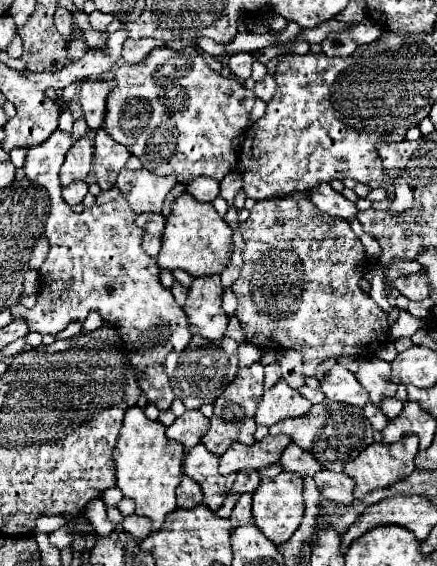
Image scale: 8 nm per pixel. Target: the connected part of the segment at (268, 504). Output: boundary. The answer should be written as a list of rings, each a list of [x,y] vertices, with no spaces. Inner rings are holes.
[[[282,471],[276,479],[262,479],[254,499],[252,499],[252,513],[254,525],[274,543],[280,545],[288,541],[294,531],[300,527],[304,517],[304,497],[302,497],[302,477],[296,473]]]

